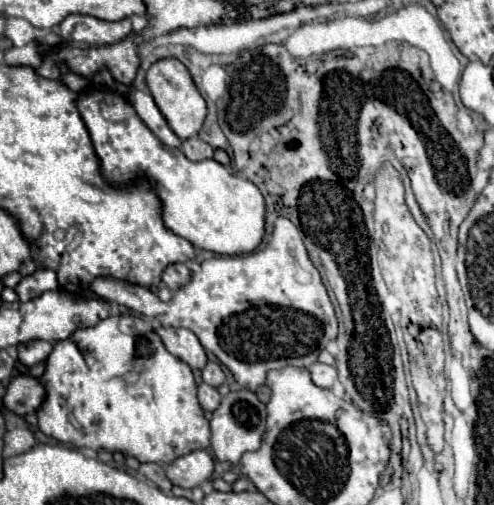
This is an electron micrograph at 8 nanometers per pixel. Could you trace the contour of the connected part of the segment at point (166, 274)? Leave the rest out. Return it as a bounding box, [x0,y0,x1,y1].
[162,264,190,288]

